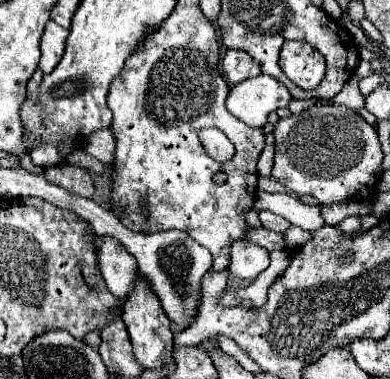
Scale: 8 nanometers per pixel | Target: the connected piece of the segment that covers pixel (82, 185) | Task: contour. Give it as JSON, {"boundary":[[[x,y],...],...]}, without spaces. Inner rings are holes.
{"boundary":[[[65,164],[65,166],[47,168],[45,178],[49,182],[55,182],[57,186],[61,186],[65,190],[71,190],[71,192],[75,192],[79,196],[85,196],[85,198],[91,198],[93,192],[95,192],[95,184],[93,184],[91,174],[85,168],[79,168],[79,166]]]}

